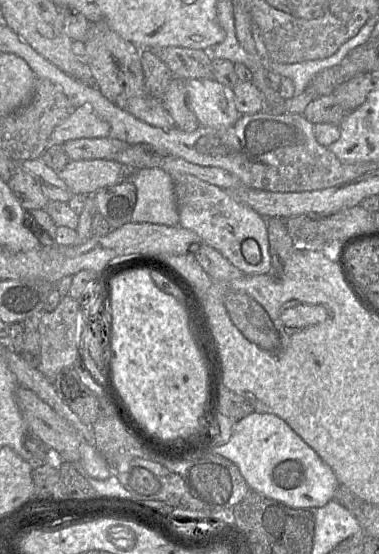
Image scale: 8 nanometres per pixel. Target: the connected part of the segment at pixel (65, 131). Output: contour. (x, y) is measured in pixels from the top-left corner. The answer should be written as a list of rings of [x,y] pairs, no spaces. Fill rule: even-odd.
[[[89,105],[77,107],[71,115],[58,124],[50,135],[49,145],[63,145],[79,138],[105,138],[110,135],[110,125],[101,119]]]

